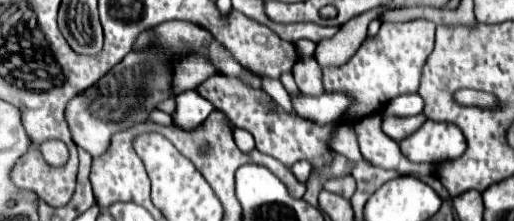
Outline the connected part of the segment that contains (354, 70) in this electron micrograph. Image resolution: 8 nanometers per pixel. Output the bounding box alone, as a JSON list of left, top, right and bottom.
[321,19,435,123]

